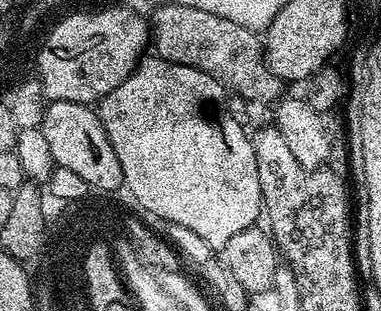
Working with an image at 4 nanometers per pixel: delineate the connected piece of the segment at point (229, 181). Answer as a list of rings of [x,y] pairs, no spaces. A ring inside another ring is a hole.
[[[157,55],[145,56],[136,66],[136,70],[121,85],[114,87],[114,91],[110,91],[110,95],[106,95],[98,102],[98,112],[102,127],[110,139],[110,147],[114,147],[114,155],[118,155],[118,163],[122,163],[124,185],[126,189],[132,192],[133,199],[146,212],[161,217],[164,223],[168,225],[190,227],[190,231],[195,231],[201,239],[206,239],[206,243],[210,243],[210,247],[217,251],[222,251],[226,247],[226,242],[233,235],[238,235],[238,231],[251,229],[259,222],[256,220],[261,220],[262,202],[260,199],[260,184],[258,183],[258,163],[254,159],[252,138],[246,132],[245,126],[234,123],[234,119],[230,119],[225,88],[215,82],[209,75],[206,75],[205,71],[164,61]]]

